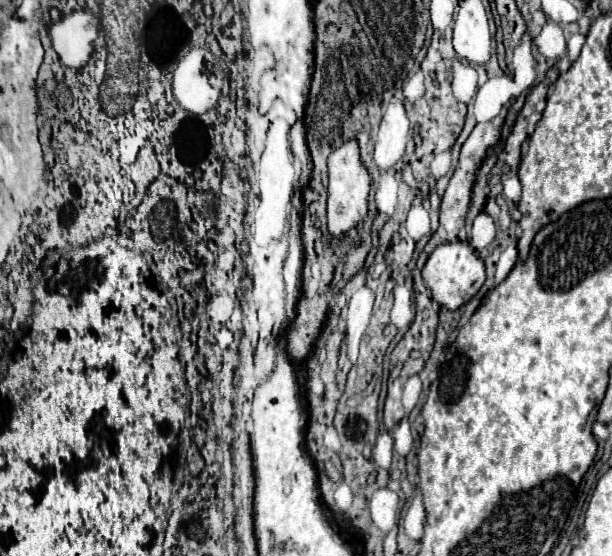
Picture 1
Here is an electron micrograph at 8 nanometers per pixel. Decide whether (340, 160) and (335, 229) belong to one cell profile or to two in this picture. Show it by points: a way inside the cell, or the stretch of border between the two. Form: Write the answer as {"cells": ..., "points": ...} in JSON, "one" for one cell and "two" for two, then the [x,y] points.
{"cells":"one","points":[[357,196]]}

